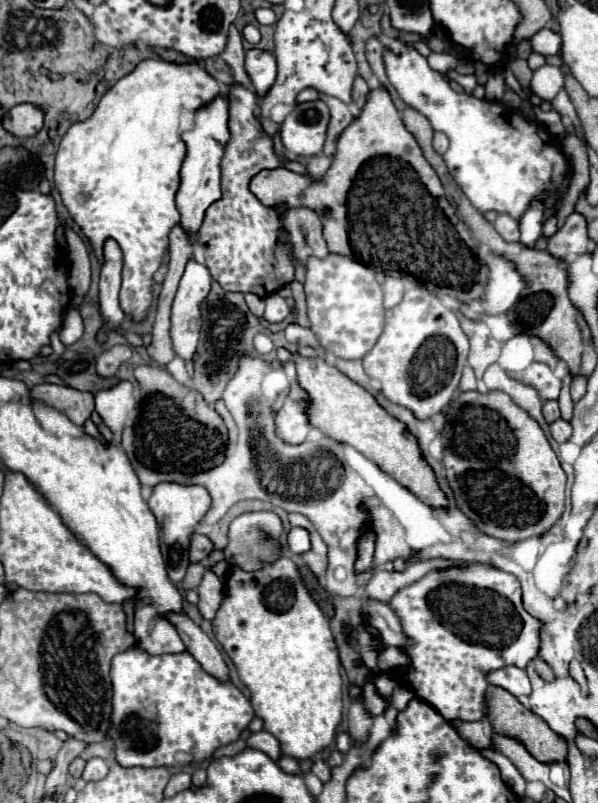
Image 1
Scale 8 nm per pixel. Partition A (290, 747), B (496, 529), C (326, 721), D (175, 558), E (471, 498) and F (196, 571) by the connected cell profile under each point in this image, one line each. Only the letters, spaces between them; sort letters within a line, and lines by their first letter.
A C
B E
D
F

